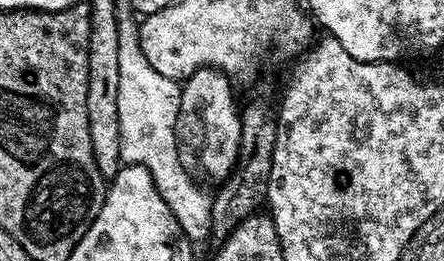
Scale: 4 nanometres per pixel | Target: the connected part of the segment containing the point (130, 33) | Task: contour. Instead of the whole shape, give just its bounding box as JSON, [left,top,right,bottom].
[118,17,212,245]

